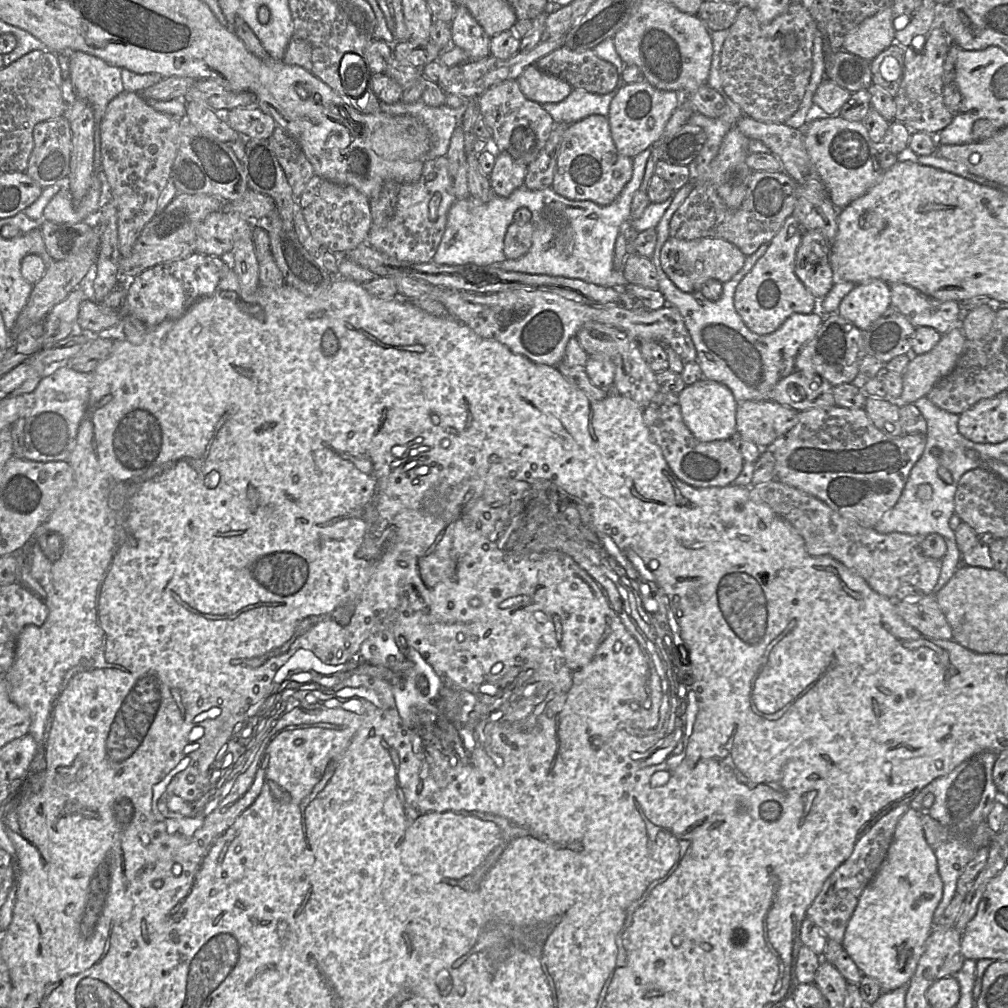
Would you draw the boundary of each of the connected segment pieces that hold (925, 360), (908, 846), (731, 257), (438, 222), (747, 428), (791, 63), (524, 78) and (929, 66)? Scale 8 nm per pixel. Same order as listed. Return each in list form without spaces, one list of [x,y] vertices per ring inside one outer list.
[[[958,325],[952,328],[949,332],[943,334],[937,345],[929,352],[921,355],[912,354],[911,360],[902,374],[903,391],[899,399],[894,400],[897,402],[897,405],[901,407],[904,404],[912,404],[918,399],[926,397],[929,391],[940,379],[954,370],[962,354],[965,341],[966,338],[961,326]]]
[[[909,807],[897,823],[885,860],[860,896],[843,939],[844,950],[851,955],[863,975],[876,979],[883,991],[910,982],[934,928],[934,912],[942,899],[943,887],[934,849],[924,836],[921,813]]]
[[[669,238],[660,251],[661,267],[682,292],[701,291],[708,280],[729,281],[744,265],[746,256],[734,244],[719,238],[681,240]]]
[[[447,155],[426,159],[421,178],[417,182],[401,184],[394,215],[386,224],[372,225],[366,243],[374,249],[395,257],[398,260],[414,263],[430,263],[443,238],[447,215],[451,206],[457,201],[454,193],[453,180],[449,172]]]
[[[769,400],[739,402],[736,430],[764,452],[768,445],[798,423],[799,412],[801,411]]]
[[[791,3],[785,13],[776,17],[771,23],[767,25],[761,24],[750,8],[740,7],[736,21],[728,29],[728,31],[729,35],[724,42],[721,51],[721,78],[724,91],[737,105],[739,105],[744,115],[761,122],[785,124],[785,122],[798,110],[811,78],[811,74],[813,71],[813,43],[814,38],[819,34],[815,20],[812,18],[810,13],[802,6],[802,4],[798,3]]]
[[[535,65],[527,67],[517,82],[524,96],[538,104],[559,103],[573,90],[566,81],[539,70]]]
[[[935,25],[925,38],[925,45],[920,52],[914,48],[905,48],[904,74],[898,94],[894,98],[896,103],[895,119],[902,122],[912,132],[924,131],[931,135],[938,135],[953,120],[951,113],[944,103],[944,64],[951,47],[951,40],[942,27]]]

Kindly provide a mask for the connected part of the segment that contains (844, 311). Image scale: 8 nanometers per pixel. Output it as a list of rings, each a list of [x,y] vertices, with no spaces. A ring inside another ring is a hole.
[[[873,279],[857,284],[841,301],[838,313],[866,332],[890,306],[890,285]]]

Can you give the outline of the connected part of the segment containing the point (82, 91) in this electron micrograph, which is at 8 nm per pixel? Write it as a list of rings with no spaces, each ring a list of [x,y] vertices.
[[[85,52],[67,55],[69,78],[75,85],[79,99],[87,101],[94,113],[95,133],[109,102],[123,92],[121,68]]]

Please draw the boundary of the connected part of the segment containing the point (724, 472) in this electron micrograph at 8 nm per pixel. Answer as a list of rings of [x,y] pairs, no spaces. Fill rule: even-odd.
[[[660,392],[644,409],[643,418],[670,469],[684,483],[696,488],[725,487],[742,471],[745,461],[731,439],[701,442],[695,438],[683,420],[678,395]]]

